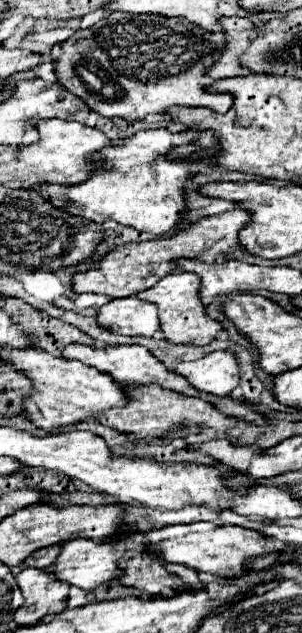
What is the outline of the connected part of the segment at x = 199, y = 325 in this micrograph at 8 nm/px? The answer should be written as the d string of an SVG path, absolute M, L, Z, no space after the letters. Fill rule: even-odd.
M171 272L165 278L161 278L155 286L151 286L149 290L139 292L137 298L157 306L161 332L165 334L167 342L205 346L217 336L217 332L221 332L221 324L211 320L205 314L205 306L201 304L197 292L199 292L199 278L195 278L195 274L191 274L191 272Z

